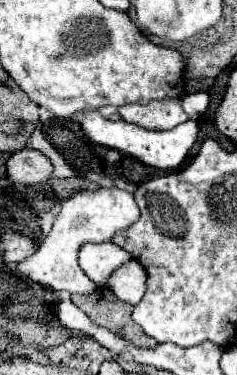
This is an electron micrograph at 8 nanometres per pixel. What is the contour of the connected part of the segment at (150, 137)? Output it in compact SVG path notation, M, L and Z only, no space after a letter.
M99 111L77 113L77 115L73 115L73 121L81 125L83 133L93 143L99 143L103 147L127 153L127 155L131 155L131 157L139 159L141 163L145 163L149 167L155 167L155 169L177 169L183 163L183 159L187 157L193 143L197 141L197 133L199 133L199 127L197 127L195 119L189 119L189 121L181 123L181 125L169 129L169 131L147 131L147 129L141 129L139 125L133 125L133 123L109 121L109 119L101 117Z

